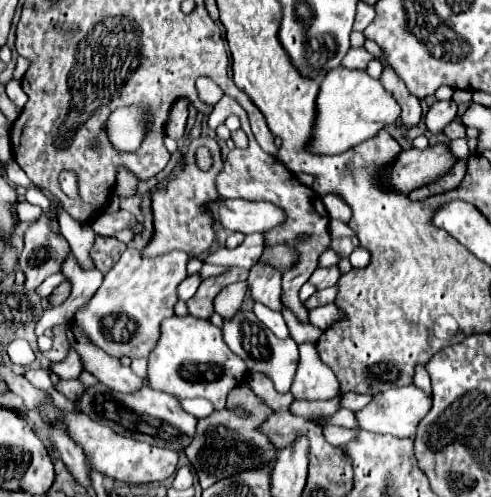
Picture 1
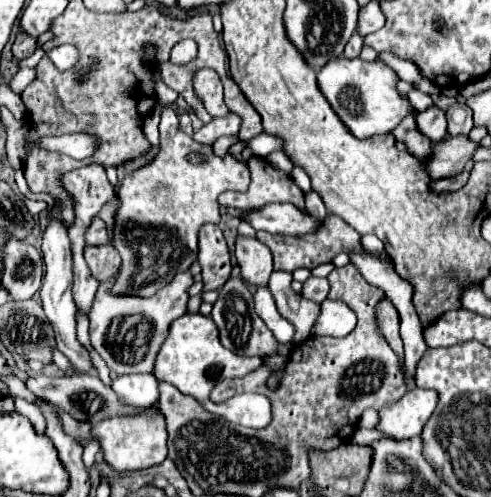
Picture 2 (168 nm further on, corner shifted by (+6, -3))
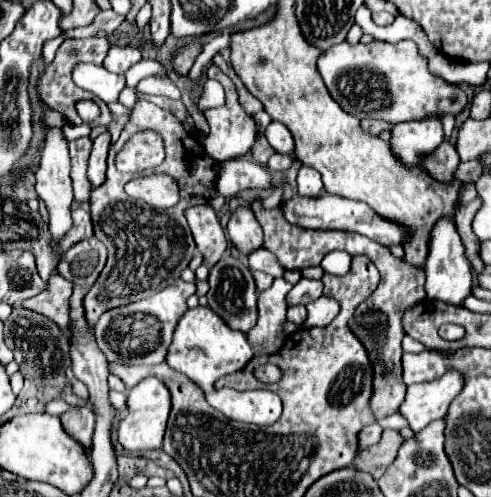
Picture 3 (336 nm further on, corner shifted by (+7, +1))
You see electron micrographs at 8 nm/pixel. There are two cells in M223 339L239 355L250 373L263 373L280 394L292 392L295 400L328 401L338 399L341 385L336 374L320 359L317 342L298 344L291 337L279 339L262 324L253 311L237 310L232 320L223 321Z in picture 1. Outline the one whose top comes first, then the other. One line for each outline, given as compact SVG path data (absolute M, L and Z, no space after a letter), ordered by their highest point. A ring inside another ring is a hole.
M237 310L232 320L223 321L223 339L233 353L239 355L250 373L263 373L270 378L274 389L280 394L291 391L299 363L299 344L291 337L279 339L262 324L253 311Z
M317 342L299 344L299 363L291 392L295 400L328 401L341 396L340 382L320 359Z

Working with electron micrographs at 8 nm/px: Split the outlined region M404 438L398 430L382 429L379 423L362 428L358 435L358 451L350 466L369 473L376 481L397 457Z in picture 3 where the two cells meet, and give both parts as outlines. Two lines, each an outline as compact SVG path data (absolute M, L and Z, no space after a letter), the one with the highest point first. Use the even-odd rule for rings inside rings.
M373 423L370 426L362 428L358 435L358 451L364 448L374 446L379 442L383 433L383 429L379 423Z
M383 429L379 442L369 448L357 451L350 466L360 472L369 473L376 481L381 478L385 469L397 457L397 452L404 438L398 430Z

